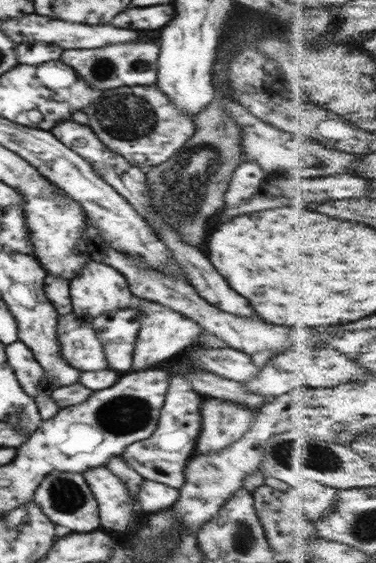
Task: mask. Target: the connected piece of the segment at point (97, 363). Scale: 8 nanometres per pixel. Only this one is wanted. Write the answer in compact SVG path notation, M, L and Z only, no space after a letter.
M75 313L58 315L57 338L61 344L61 357L81 372L108 368L103 344L97 338L91 322Z

